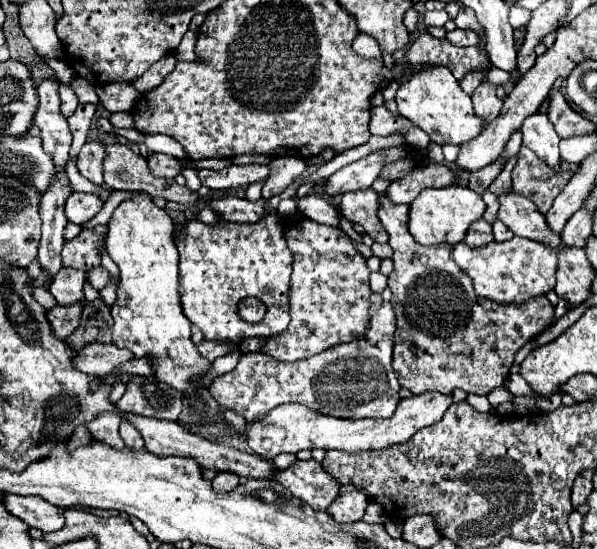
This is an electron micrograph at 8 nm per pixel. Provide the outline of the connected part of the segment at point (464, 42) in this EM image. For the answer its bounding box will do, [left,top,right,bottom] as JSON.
[447,30,479,46]

